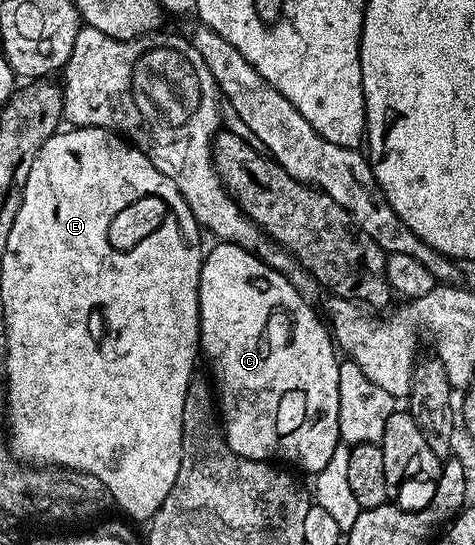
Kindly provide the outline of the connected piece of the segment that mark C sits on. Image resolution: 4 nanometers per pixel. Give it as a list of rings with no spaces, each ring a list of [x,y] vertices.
[[[219,242],[215,247],[206,251],[201,268],[199,281],[199,344],[202,357],[207,357],[211,365],[210,377],[213,379],[214,389],[217,391],[217,406],[221,411],[221,429],[227,439],[227,446],[237,456],[266,462],[274,460],[279,464],[292,462],[303,470],[308,470],[311,476],[319,473],[329,464],[333,452],[341,445],[339,436],[339,364],[340,359],[335,358],[337,347],[325,325],[324,319],[315,315],[310,301],[300,296],[297,288],[281,272],[277,272],[257,254],[252,254],[244,246],[232,242]]]

